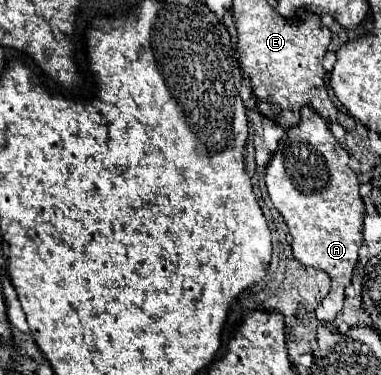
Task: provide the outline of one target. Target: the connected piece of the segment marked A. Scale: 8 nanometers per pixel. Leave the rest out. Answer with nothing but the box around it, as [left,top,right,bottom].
[264,105,364,323]

